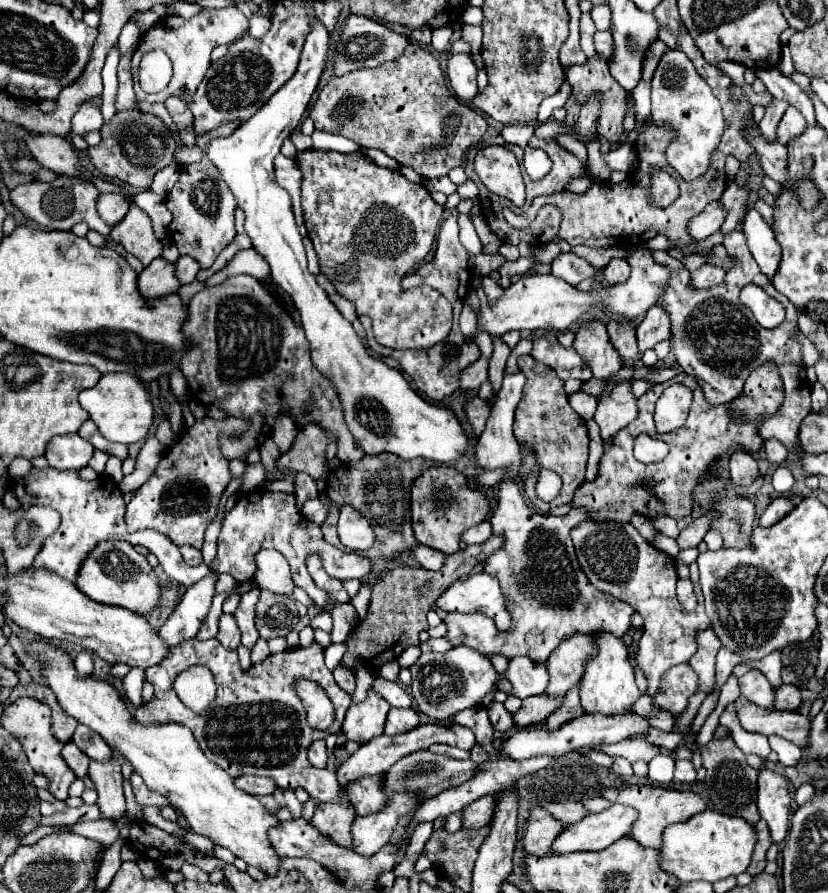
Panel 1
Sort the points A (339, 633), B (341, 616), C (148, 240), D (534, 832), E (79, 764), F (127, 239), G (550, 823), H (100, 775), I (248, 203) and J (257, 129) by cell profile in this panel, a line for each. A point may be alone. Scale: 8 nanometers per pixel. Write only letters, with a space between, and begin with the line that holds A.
A B
C F
D G
E
H
I J

